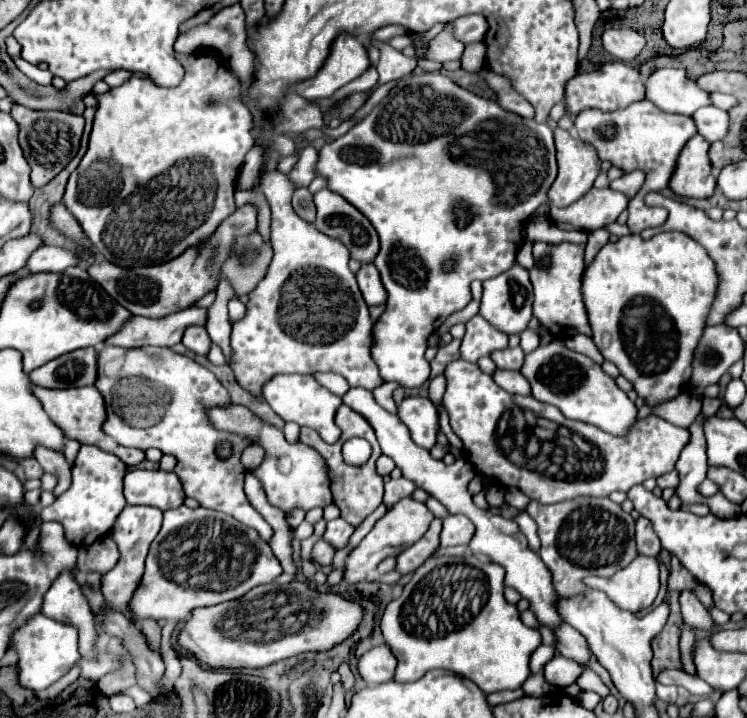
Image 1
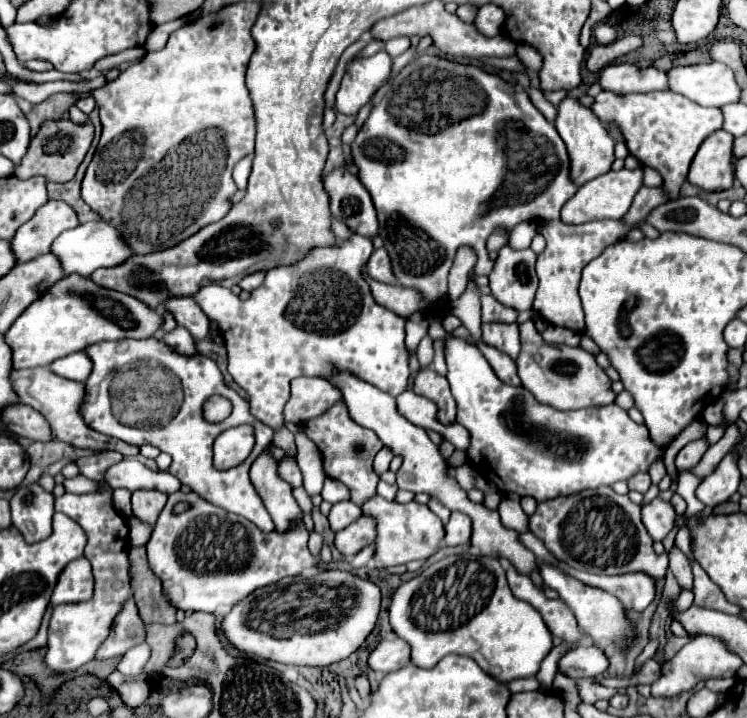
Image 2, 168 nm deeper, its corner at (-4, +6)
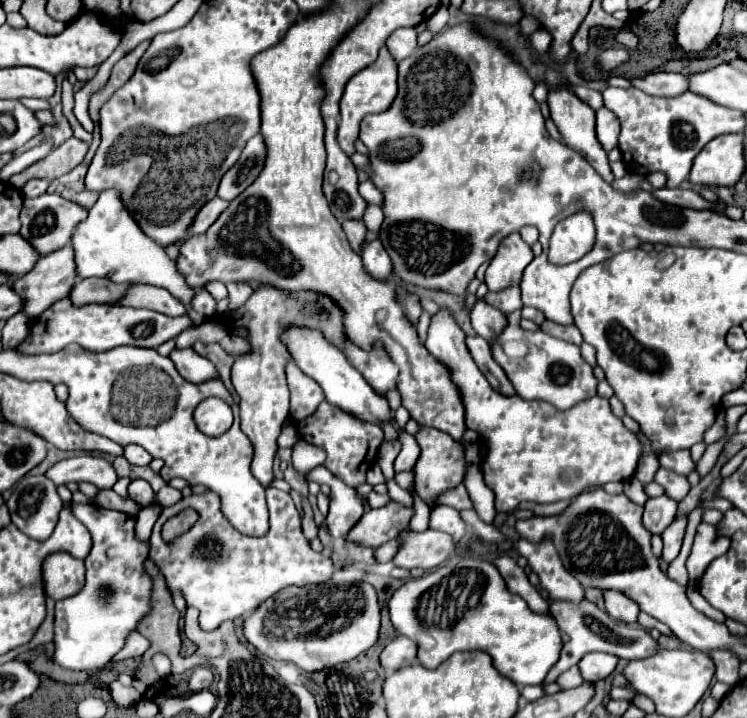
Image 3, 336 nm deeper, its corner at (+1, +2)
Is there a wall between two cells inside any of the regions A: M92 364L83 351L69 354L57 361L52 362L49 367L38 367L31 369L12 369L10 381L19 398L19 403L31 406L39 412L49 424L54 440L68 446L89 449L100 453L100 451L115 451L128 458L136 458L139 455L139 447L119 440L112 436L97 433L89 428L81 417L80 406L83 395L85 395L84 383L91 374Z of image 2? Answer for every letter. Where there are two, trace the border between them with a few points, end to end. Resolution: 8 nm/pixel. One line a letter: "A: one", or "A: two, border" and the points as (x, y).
A: two, border (48, 368), (62, 377), (83, 383)

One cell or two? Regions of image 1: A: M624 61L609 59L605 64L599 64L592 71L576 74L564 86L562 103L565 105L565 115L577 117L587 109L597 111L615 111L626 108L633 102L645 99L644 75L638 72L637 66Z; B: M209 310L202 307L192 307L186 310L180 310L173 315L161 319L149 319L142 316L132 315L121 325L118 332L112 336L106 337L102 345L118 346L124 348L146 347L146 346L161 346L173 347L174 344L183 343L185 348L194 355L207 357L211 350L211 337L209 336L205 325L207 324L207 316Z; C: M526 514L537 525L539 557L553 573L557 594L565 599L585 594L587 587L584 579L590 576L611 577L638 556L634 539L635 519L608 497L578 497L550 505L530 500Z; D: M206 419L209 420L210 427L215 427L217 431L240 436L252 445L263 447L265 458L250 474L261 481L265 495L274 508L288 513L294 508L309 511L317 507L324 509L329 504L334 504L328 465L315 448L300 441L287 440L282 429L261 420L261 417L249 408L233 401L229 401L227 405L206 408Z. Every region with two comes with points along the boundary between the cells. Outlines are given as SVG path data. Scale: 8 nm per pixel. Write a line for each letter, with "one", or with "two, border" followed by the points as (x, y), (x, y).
A: one
B: two, border (203, 327), (197, 324), (190, 325), (184, 331), (182, 341)
C: one
D: one

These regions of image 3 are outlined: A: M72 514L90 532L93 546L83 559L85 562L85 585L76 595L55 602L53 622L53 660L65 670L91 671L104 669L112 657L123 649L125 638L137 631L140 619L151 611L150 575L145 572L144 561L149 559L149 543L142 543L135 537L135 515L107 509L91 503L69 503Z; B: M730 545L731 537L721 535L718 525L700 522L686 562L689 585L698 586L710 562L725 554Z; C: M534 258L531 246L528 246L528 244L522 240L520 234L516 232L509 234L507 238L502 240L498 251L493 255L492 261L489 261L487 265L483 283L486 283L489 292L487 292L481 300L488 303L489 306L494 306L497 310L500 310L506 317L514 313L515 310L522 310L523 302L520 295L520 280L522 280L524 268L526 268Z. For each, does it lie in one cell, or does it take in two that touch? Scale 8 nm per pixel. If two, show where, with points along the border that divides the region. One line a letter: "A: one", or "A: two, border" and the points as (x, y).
A: one
B: one
C: two, border (518, 287), (511, 285), (499, 291), (489, 292)

